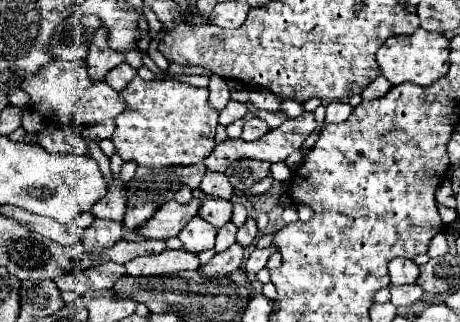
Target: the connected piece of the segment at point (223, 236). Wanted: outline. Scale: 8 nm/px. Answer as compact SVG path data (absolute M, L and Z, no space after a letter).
M228 222L228 224L224 224L220 230L218 230L218 236L216 236L216 252L222 252L222 250L226 250L228 246L232 246L234 242L236 242L236 232L238 232L238 228L232 224L232 222Z

